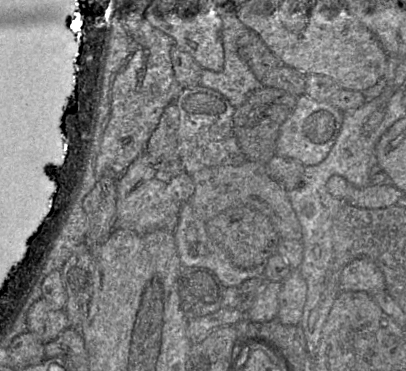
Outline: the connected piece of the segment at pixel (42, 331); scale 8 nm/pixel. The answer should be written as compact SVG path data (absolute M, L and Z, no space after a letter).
M42 298L30 308L27 323L28 331L35 334L44 344L55 340L70 326L65 311L54 309Z

